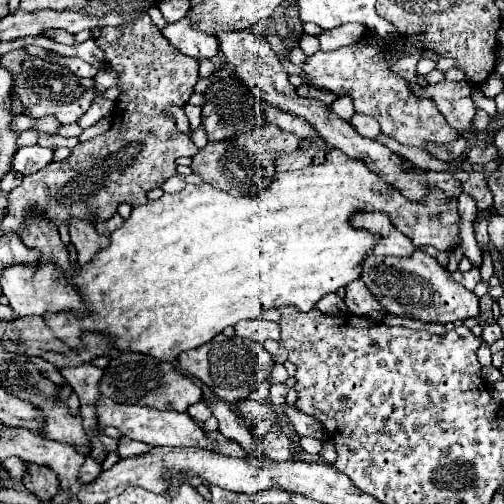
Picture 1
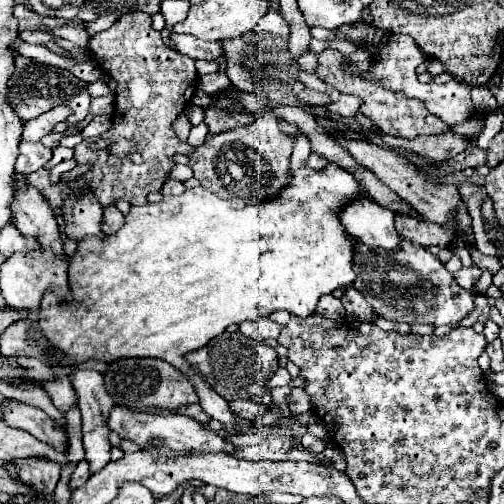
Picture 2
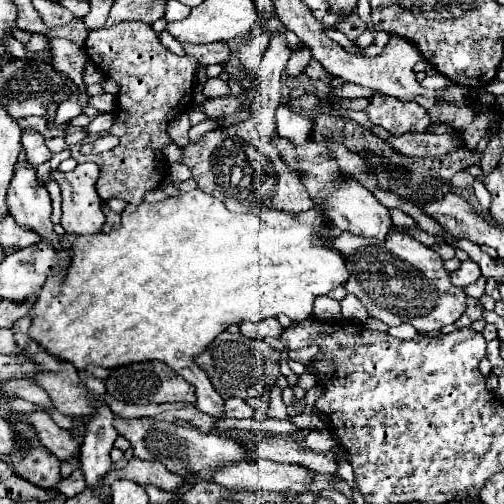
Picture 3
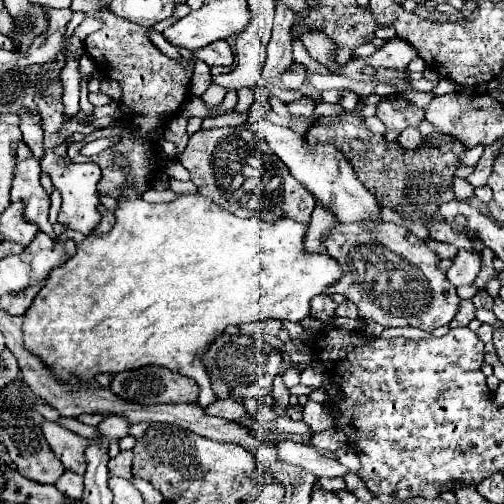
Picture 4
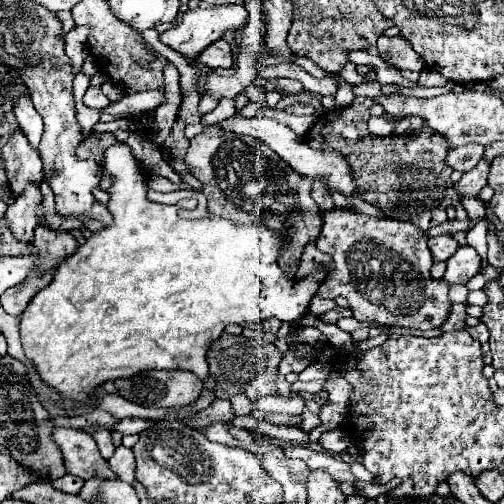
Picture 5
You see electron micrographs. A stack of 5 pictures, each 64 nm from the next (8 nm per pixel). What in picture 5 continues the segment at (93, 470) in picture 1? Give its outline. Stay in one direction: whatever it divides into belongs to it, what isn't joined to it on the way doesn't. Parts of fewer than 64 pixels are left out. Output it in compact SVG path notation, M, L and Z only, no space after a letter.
M66 474L66 476L62 476L60 480L54 480L52 486L54 486L56 490L60 490L60 492L66 492L66 494L78 494L80 488L84 486L84 480L82 480L82 478L76 478L76 476L72 476L72 474Z

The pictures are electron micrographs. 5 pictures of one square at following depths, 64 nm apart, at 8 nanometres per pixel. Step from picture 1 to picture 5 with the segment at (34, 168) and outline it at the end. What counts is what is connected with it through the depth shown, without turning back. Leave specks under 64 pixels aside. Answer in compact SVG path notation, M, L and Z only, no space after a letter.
M30 98L18 100L14 104L14 116L18 120L18 128L24 132L32 148L38 148L40 138L42 138L42 120L40 114L34 110Z

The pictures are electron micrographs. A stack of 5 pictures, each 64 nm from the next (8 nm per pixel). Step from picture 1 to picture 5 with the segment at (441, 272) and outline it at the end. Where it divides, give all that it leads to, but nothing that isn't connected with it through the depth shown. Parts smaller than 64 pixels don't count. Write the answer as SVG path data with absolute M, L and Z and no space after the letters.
M342 208L332 210L324 216L324 226L318 236L316 246L322 252L328 252L334 260L334 268L326 282L322 284L322 298L342 296L348 300L354 318L360 322L378 322L380 326L400 326L400 328L416 328L416 330L432 330L440 328L450 312L448 290L450 284L444 280L434 280L430 276L430 268L434 264L432 252L426 246L426 234L414 224L392 220L392 218L372 218L358 212L348 212Z

